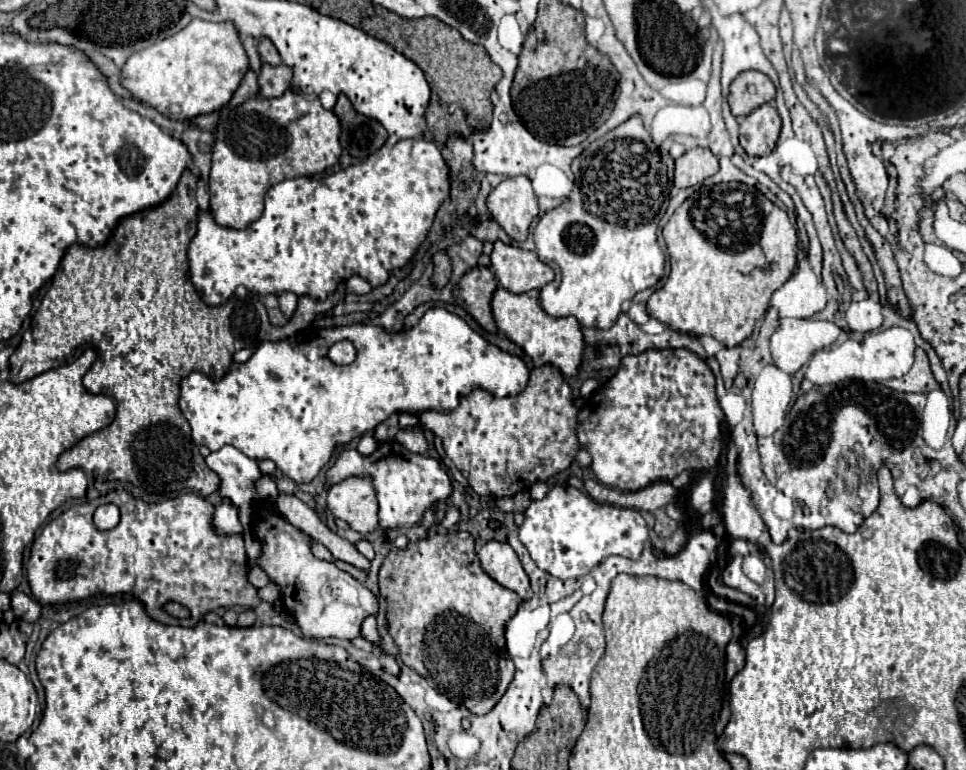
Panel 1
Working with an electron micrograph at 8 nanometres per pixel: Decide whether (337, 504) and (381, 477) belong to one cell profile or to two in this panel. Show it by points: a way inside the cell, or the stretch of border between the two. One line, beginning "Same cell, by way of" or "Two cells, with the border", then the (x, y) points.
Two cells, with the border (329, 487), (355, 476), (371, 480), (376, 499), (378, 499), (378, 519), (380, 525)

